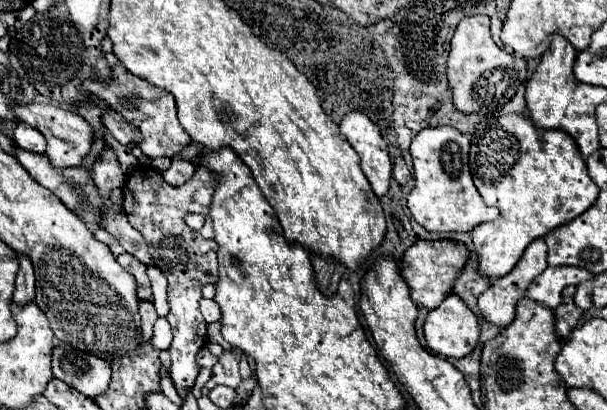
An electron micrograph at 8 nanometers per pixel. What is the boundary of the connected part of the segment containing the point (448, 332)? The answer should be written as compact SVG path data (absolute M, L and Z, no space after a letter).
M449 293L443 303L429 311L425 321L427 347L445 357L465 357L479 341L479 321L475 313L455 295Z

